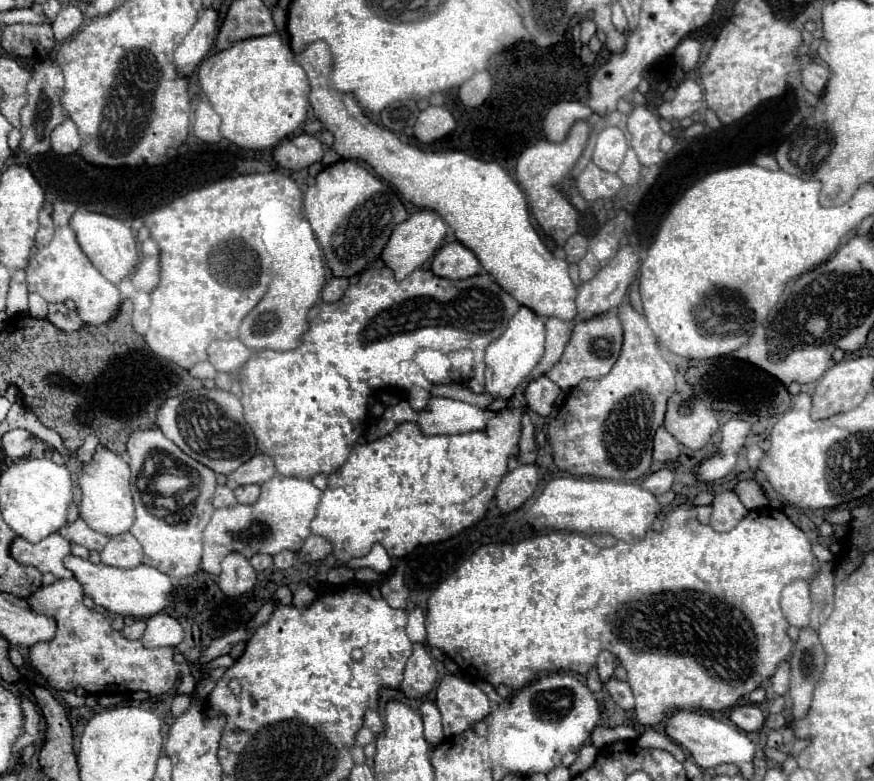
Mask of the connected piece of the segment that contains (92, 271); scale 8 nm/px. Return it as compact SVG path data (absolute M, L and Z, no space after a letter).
M67 200L53 202L51 218L55 222L55 234L53 234L53 240L49 244L37 248L35 256L29 260L29 266L25 268L27 288L29 288L29 292L41 294L47 302L73 300L77 304L77 312L79 312L81 320L85 324L99 326L99 324L111 320L119 312L121 298L119 298L119 288L115 284L111 284L91 264L91 260L85 256L85 252L81 250L81 246L77 242L77 236L75 236L69 222L79 206L83 206L83 204L81 202L71 204Z

